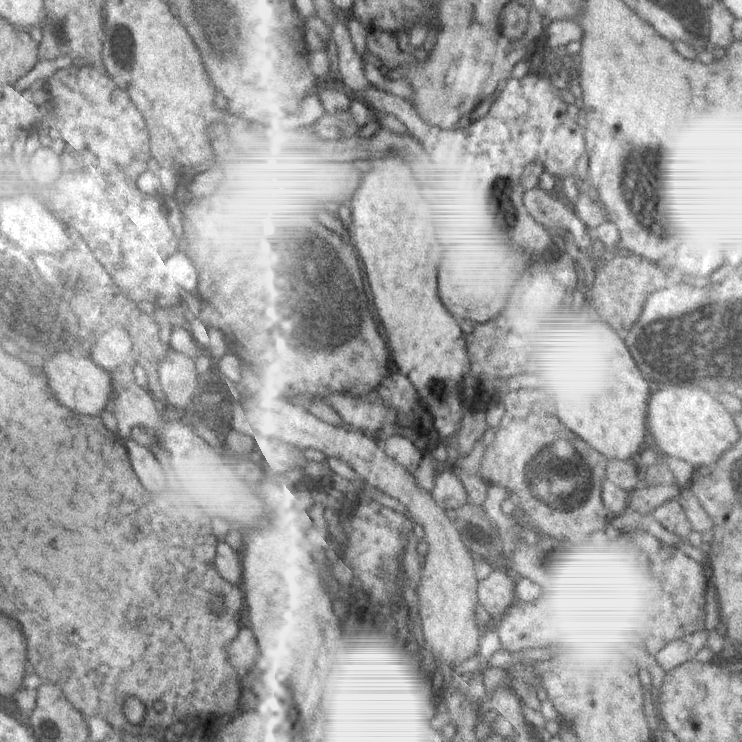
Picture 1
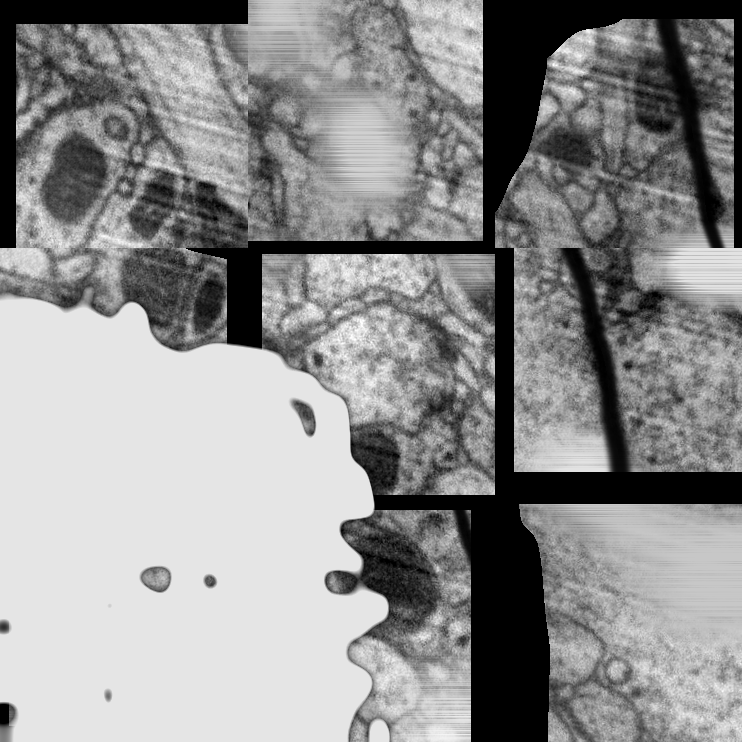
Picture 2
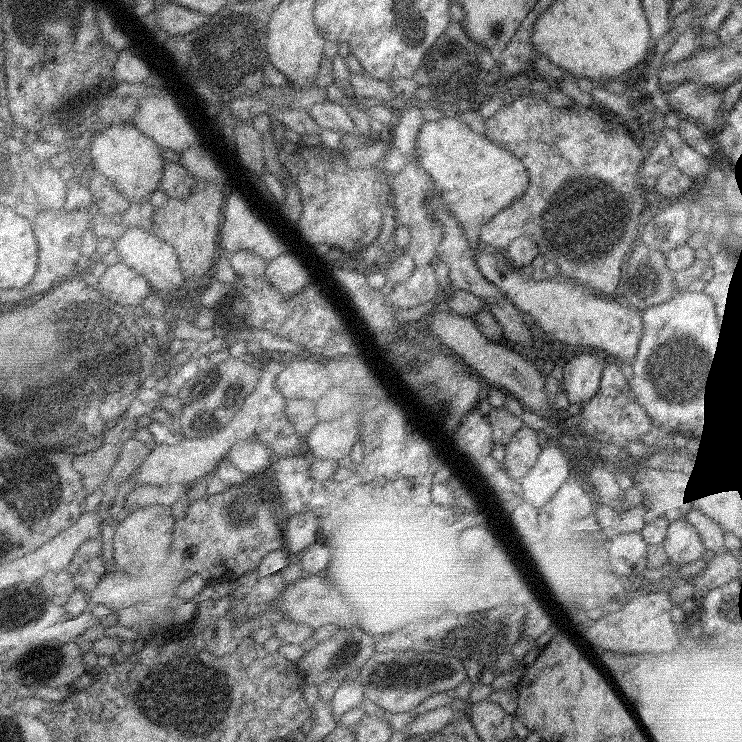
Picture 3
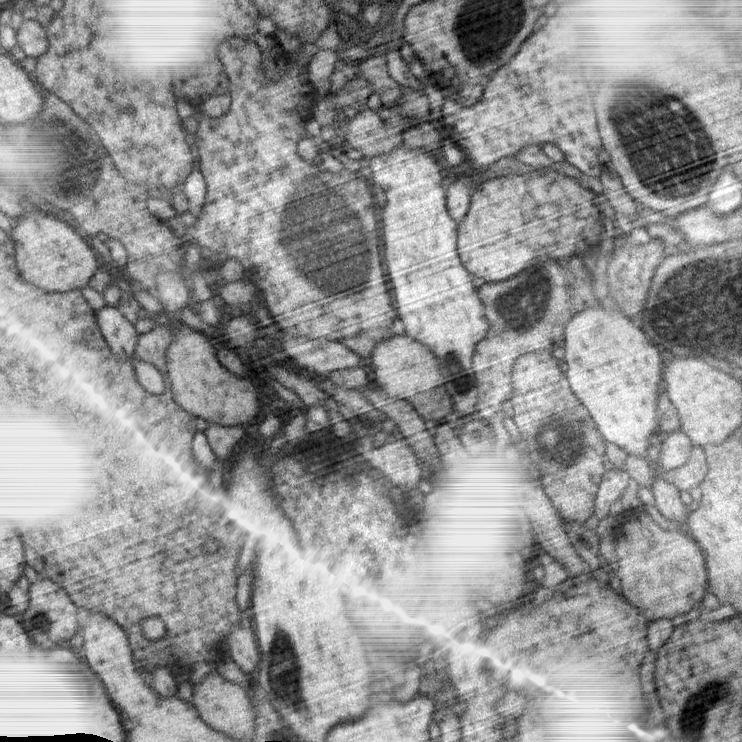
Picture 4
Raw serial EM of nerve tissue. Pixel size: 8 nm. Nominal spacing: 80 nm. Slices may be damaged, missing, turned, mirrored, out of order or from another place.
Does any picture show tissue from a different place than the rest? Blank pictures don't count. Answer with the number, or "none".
3

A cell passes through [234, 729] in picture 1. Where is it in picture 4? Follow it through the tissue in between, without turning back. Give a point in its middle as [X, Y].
[241, 647]

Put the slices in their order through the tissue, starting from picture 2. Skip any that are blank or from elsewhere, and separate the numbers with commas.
2, 4, 1

